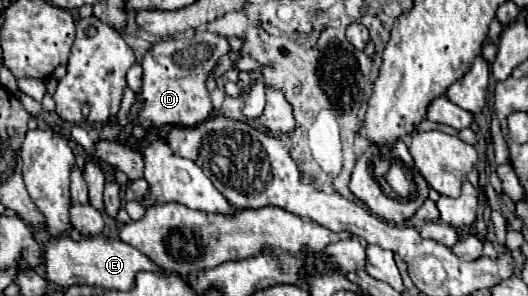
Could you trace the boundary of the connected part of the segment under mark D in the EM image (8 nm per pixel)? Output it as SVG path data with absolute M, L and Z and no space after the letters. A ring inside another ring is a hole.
M186 31L158 41L142 61L144 89L136 93L130 121L140 115L144 127L148 127L148 121L152 121L152 125L172 127L194 127L204 123L212 113L212 99L206 89L206 77L216 61L228 51L230 45L226 37L206 31Z

